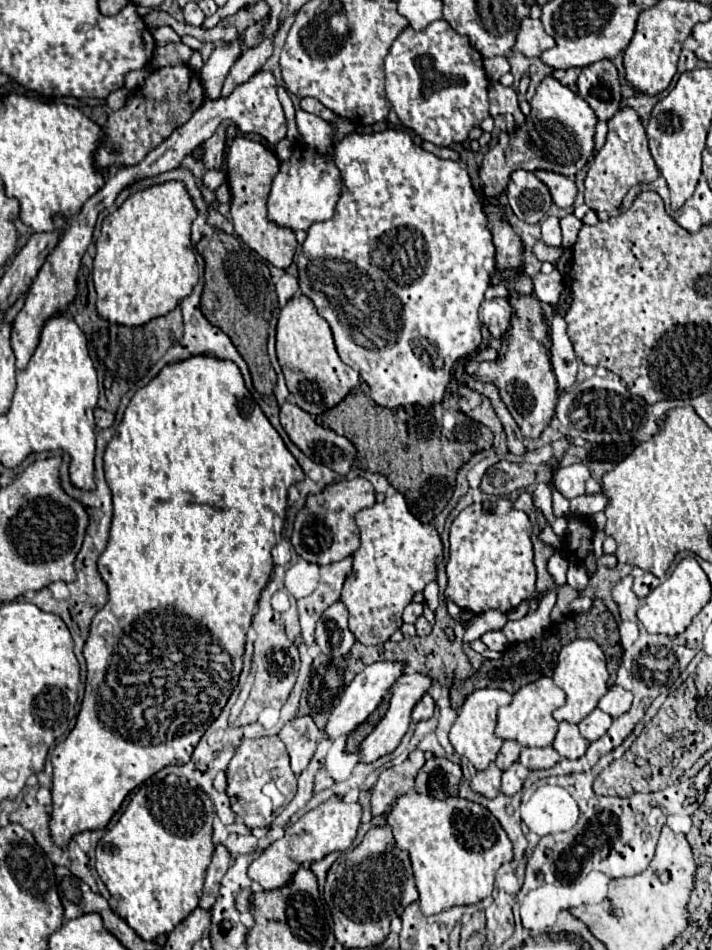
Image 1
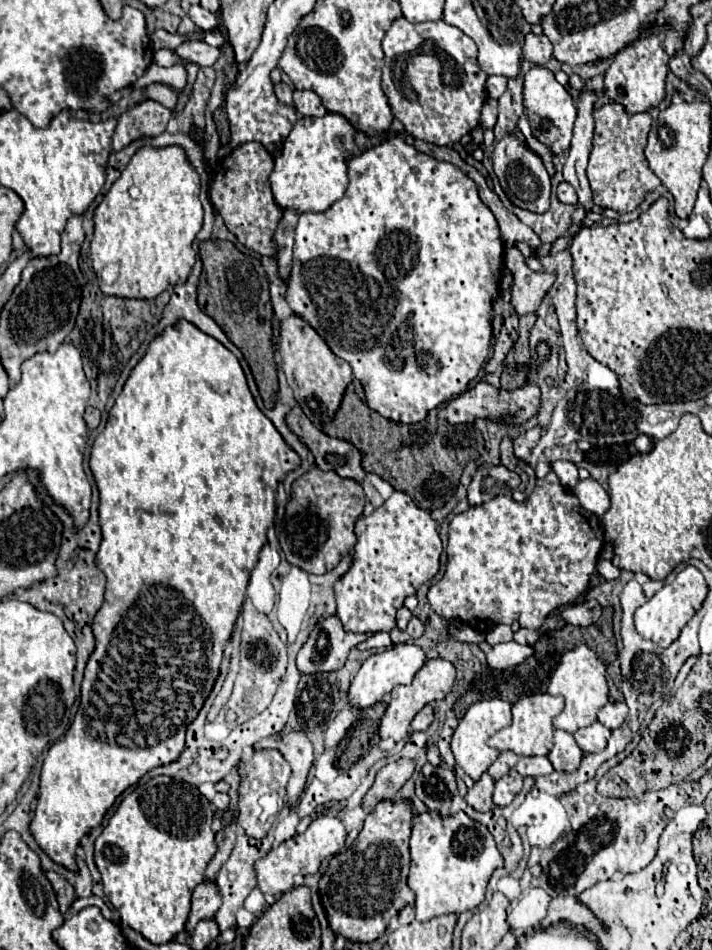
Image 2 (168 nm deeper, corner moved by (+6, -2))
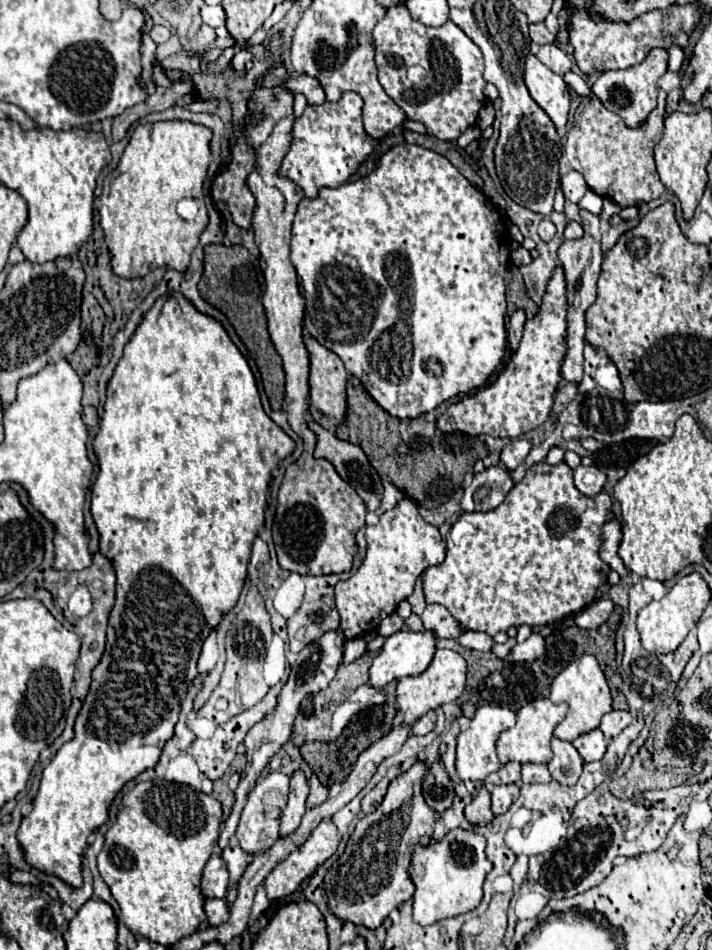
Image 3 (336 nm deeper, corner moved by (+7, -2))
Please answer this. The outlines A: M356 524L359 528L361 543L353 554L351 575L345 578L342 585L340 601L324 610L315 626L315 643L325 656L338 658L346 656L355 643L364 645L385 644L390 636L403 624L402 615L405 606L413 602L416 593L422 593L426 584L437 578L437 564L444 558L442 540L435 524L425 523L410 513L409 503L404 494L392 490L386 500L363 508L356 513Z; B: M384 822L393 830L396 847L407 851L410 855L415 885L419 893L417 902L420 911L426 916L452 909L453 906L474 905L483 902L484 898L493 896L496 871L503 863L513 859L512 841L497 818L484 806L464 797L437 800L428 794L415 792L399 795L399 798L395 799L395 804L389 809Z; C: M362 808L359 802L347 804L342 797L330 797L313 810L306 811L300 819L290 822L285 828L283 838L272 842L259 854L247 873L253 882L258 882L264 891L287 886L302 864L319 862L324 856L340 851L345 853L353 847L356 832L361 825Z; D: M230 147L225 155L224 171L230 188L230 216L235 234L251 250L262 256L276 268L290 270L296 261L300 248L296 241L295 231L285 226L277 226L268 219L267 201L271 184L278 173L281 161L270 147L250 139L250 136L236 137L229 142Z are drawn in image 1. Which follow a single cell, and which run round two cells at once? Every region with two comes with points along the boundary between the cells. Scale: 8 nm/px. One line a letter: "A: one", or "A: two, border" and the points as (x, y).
A: two, border (339, 602), (347, 610), (348, 628), (357, 642)
B: one
C: one
D: one

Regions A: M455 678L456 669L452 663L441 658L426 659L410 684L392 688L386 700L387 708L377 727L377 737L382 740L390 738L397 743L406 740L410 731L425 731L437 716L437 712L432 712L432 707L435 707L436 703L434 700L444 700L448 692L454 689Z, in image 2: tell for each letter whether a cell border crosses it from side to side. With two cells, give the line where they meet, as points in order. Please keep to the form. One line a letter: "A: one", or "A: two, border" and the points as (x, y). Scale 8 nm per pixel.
A: two, border (433, 704), (428, 702), (412, 718), (410, 730)

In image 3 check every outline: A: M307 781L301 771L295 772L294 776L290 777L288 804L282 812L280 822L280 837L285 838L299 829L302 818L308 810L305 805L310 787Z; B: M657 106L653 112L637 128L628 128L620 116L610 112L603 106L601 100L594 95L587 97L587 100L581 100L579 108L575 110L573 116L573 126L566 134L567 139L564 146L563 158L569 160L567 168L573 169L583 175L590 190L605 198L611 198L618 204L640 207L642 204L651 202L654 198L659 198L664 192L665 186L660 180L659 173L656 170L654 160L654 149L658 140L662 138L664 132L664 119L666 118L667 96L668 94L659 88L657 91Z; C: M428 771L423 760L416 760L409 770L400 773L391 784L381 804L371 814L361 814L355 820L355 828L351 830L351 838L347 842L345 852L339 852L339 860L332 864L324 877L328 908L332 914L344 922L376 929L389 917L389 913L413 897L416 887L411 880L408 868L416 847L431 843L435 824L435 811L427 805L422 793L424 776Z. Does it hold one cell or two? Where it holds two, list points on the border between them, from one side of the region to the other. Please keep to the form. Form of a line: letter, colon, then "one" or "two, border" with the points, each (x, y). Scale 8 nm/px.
A: one
B: one
C: one

